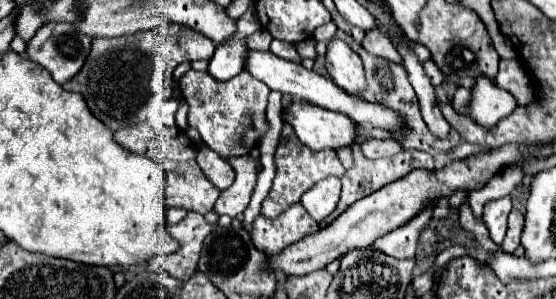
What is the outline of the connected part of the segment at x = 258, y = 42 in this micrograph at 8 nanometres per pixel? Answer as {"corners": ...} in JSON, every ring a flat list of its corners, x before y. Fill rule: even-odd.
{"corners":[[260,29,260,31,256,31,254,35,248,37,250,49,256,49,256,51,268,51,270,41,272,41,272,37,270,37,270,33,266,33,266,29]]}

